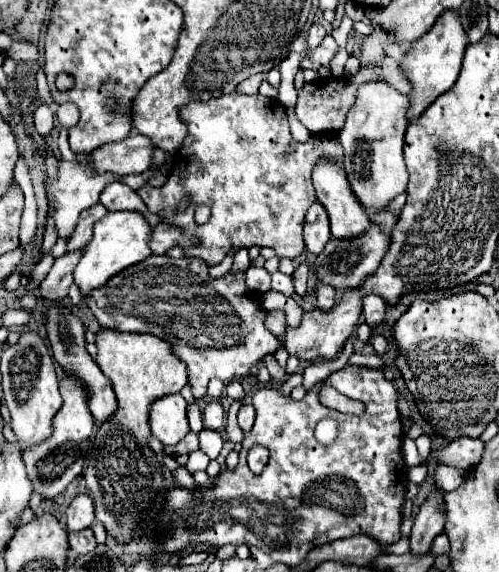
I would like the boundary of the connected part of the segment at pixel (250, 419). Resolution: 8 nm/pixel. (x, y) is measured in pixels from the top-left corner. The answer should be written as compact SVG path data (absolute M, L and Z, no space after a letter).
M244 404L242 408L240 408L240 412L238 412L238 424L240 424L240 428L244 430L244 432L250 432L252 430L252 424L254 424L254 408L252 408L252 404Z

